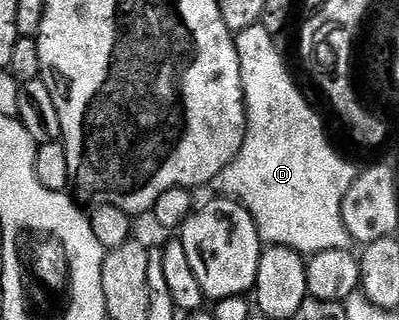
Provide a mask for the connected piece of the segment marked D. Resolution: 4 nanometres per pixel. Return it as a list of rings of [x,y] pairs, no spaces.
[[[262,23],[249,26],[235,36],[237,54],[241,62],[243,79],[243,103],[247,106],[247,133],[241,150],[213,182],[218,195],[239,201],[253,218],[259,231],[259,238],[267,246],[291,248],[302,253],[303,248],[322,250],[325,248],[347,248],[352,243],[351,235],[345,230],[343,203],[345,194],[353,186],[357,175],[345,157],[339,156],[331,145],[319,116],[307,105],[305,97],[299,93],[283,56],[279,53],[276,37],[265,30]]]

